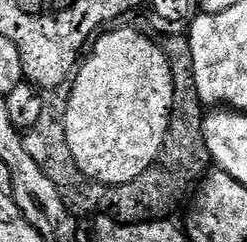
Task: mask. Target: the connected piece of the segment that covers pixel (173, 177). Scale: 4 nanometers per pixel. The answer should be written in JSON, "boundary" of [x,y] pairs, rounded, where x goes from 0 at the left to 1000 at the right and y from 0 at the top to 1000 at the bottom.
{"boundary":[[[757,198],[733,202],[692,260],[700,347],[700,438],[692,508],[680,512],[676,574],[648,636],[611,690],[555,740],[486,769],[429,769],[344,731],[271,624],[263,529],[251,500],[206,463],[178,463],[130,537],[105,541],[93,591],[150,661],[166,711],[215,744],[231,793],[255,814],[255,847],[304,884],[401,884],[421,905],[502,934],[563,934],[579,917],[656,917],[696,897],[692,880],[794,798],[798,773],[858,698],[854,632],[830,595],[822,496],[830,434],[802,397],[785,326],[785,256]]]}

